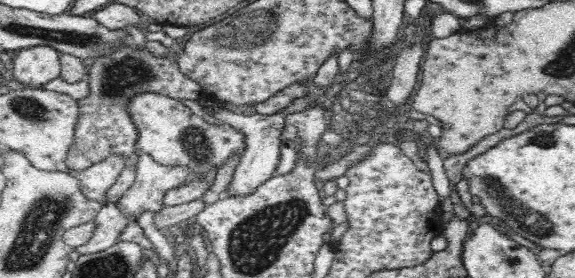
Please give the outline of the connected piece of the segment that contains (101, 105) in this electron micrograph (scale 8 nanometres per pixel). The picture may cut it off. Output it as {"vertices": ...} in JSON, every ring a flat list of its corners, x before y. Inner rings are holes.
{"vertices":[[129,47,116,49,115,53,107,57,100,57,94,60,93,65,87,67,87,82,91,88,89,97,79,100,79,120,75,124,75,134,73,136,73,144,69,148,66,164,69,169,79,171,89,168,93,164,97,164,101,160,105,160,109,156,126,156,126,159,138,149,135,147,138,141,138,130,135,123,131,120,128,104,133,96,141,94,141,92,155,92,156,94,167,96,175,100,182,101,184,99,204,102,203,89,189,76,185,76,178,68,178,59,176,56,170,56,170,52,166,58,155,58,147,49,139,50]]}

